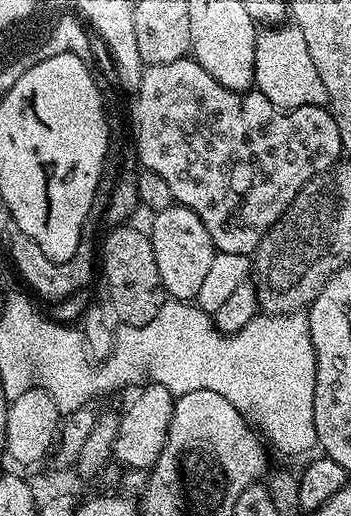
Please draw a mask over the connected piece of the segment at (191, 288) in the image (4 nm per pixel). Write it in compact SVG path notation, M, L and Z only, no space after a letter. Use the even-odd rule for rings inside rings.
M181 205L157 212L153 219L154 224L148 227L148 234L152 241L152 253L156 253L156 269L160 269L163 292L174 301L197 300L200 285L216 253L212 237L208 237L208 229L204 229L204 221L200 221L192 209Z

